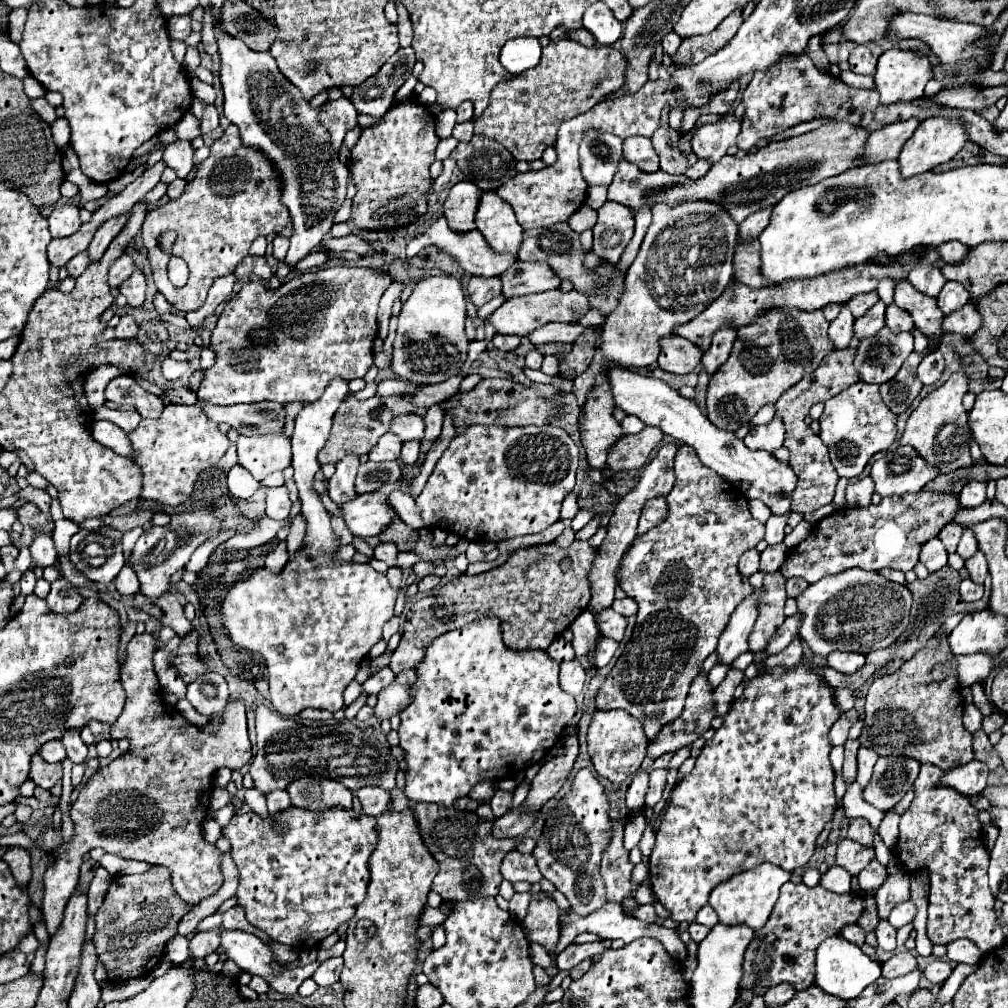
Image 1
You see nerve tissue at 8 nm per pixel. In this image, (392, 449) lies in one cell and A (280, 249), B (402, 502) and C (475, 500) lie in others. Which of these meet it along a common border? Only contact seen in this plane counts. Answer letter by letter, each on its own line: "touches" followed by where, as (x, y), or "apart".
A: apart
B: apart
C: apart

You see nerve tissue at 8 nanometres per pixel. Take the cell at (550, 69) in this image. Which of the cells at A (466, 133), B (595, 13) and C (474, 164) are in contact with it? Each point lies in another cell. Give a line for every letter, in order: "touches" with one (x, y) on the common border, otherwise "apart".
A: touches (473, 127)
B: touches (604, 45)
C: touches (499, 143)

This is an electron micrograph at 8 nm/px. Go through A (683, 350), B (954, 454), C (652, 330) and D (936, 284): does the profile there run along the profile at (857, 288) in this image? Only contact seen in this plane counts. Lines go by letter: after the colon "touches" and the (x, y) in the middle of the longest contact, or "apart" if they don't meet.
A: touches (689, 341)
B: apart
C: touches (704, 309)
D: touches (910, 270)

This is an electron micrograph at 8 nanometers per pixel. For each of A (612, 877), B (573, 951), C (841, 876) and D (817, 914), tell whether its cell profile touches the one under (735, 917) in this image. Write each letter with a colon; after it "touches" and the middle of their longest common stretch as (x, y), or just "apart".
A: apart
B: apart
C: apart
D: touches (773, 906)

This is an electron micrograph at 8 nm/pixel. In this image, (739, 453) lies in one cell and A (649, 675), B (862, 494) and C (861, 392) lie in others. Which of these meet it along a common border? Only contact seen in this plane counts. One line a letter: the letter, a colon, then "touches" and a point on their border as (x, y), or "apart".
A: touches (706, 465)
B: apart
C: apart

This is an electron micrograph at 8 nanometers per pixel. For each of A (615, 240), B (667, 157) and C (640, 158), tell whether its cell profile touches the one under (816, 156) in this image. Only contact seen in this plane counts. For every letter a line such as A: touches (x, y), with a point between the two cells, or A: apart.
A: touches (621, 203)
B: touches (669, 173)
C: touches (638, 167)

